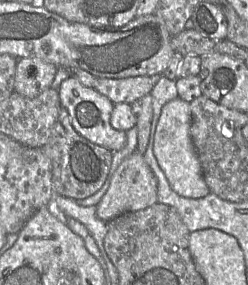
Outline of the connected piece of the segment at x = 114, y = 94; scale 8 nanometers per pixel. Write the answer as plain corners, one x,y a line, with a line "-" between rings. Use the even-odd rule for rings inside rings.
136,76
122,79
97,79
94,89
114,104
132,104
150,95
154,85
151,77

